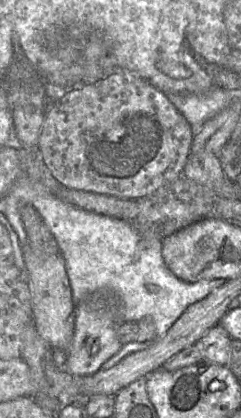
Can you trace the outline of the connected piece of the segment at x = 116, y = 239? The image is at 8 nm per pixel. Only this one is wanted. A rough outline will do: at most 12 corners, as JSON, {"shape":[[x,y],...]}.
{"shape":[[21,146],[28,200],[64,259],[75,306],[150,317],[160,338],[225,281],[187,283],[163,239],[63,202]]}

